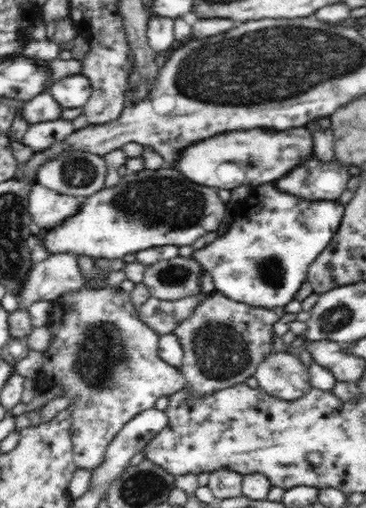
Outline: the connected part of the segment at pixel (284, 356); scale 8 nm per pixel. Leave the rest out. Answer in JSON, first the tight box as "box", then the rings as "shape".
{"box":[254,349,311,401],"shape":[[[273,349],[257,365],[254,376],[263,391],[287,401],[302,397],[311,387],[309,371],[296,350],[289,353]]]}

